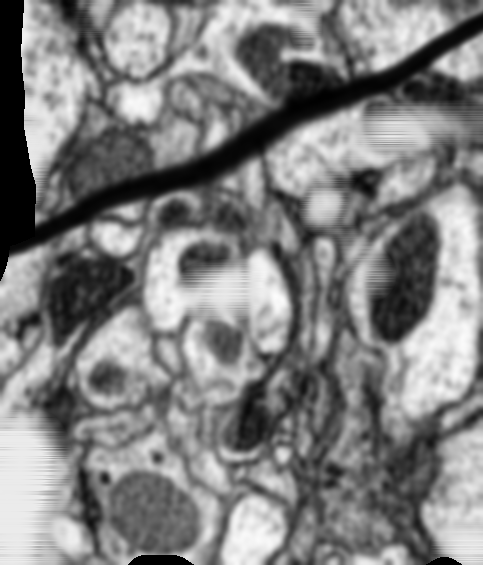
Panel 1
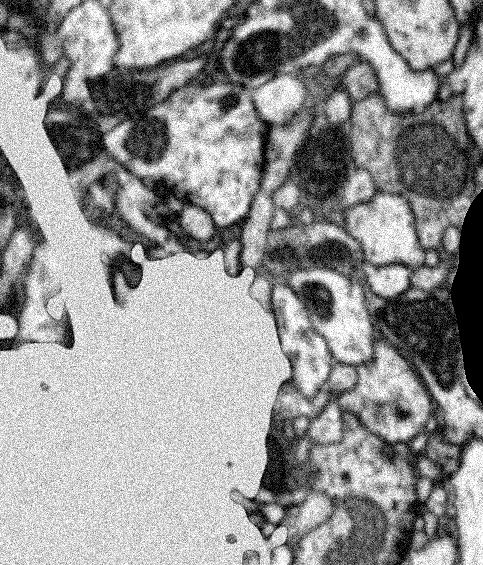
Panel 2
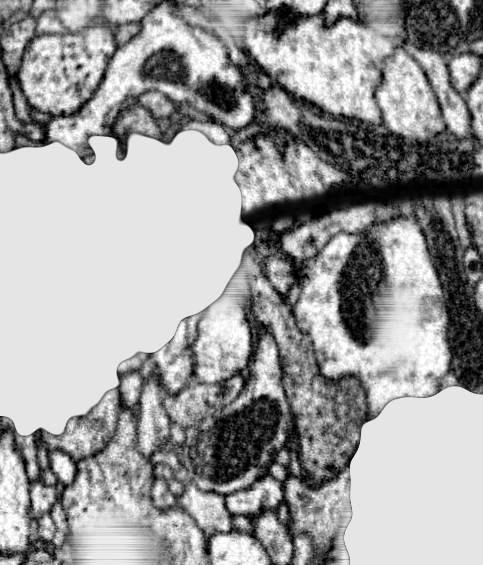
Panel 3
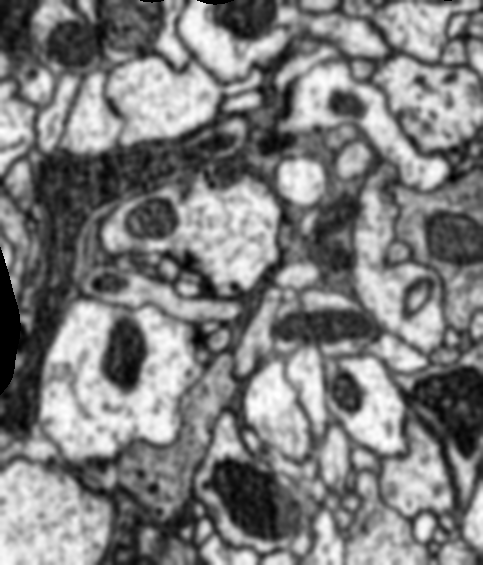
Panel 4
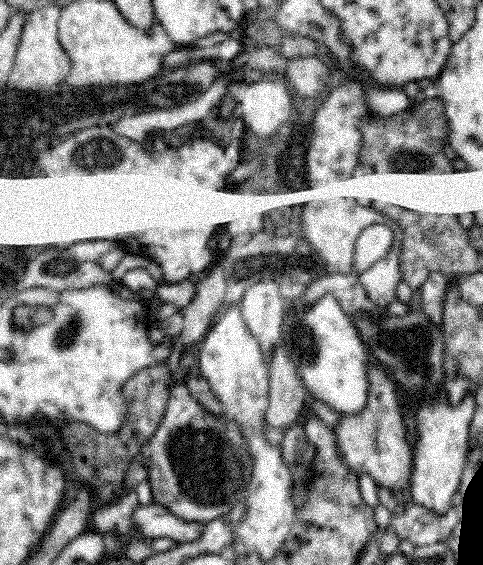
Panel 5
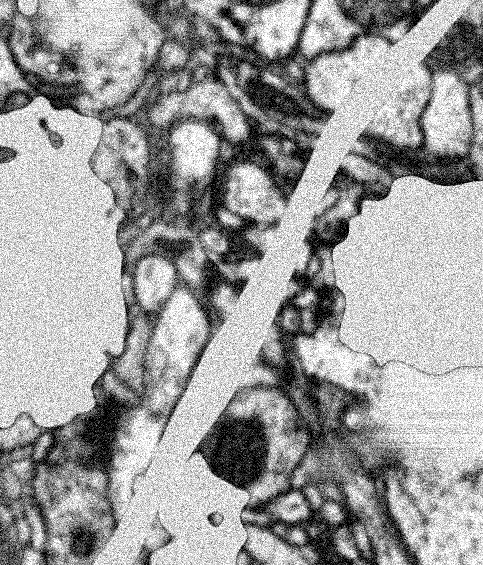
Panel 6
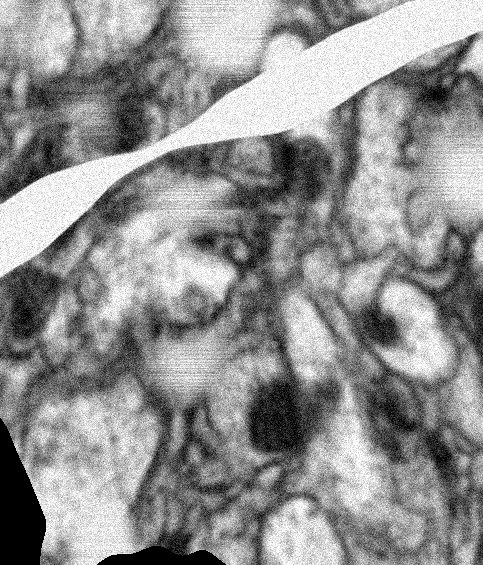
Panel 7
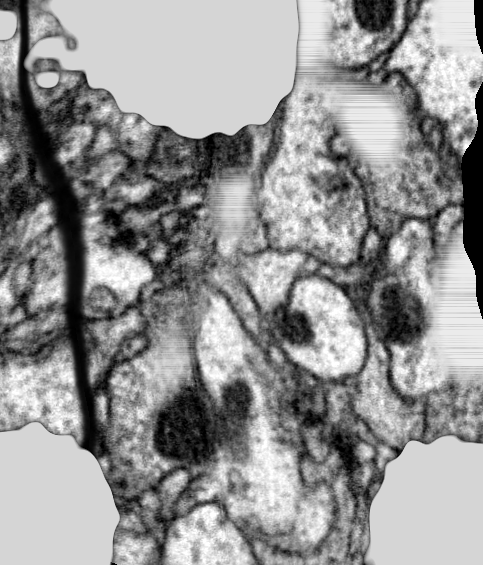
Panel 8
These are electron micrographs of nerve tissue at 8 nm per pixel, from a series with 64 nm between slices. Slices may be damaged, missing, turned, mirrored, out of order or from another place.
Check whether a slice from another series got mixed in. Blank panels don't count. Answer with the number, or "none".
none

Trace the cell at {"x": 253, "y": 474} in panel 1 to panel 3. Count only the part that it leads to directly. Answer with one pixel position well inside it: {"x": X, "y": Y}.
{"x": 277, "y": 540}

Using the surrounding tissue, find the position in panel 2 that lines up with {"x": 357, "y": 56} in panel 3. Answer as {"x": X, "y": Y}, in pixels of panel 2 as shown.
{"x": 128, "y": 11}

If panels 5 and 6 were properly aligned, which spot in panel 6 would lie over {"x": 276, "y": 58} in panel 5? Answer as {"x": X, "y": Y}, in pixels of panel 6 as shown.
{"x": 191, "y": 99}

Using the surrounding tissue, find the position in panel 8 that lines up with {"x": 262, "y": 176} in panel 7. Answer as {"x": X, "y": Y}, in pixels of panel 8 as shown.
{"x": 186, "y": 165}

